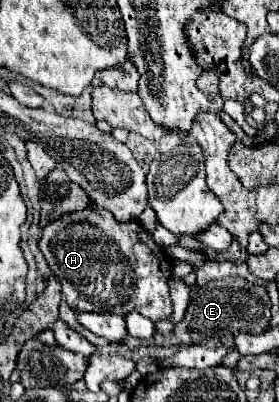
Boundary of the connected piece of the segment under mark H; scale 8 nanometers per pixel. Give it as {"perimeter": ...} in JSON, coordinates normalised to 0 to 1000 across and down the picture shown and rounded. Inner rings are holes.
{"perimeter":[[[315,517],[158,562],[136,617],[222,706],[244,761],[272,776],[394,776],[430,786],[495,776],[552,801],[616,781],[602,736],[609,647],[495,552],[416,552],[380,522]]]}

